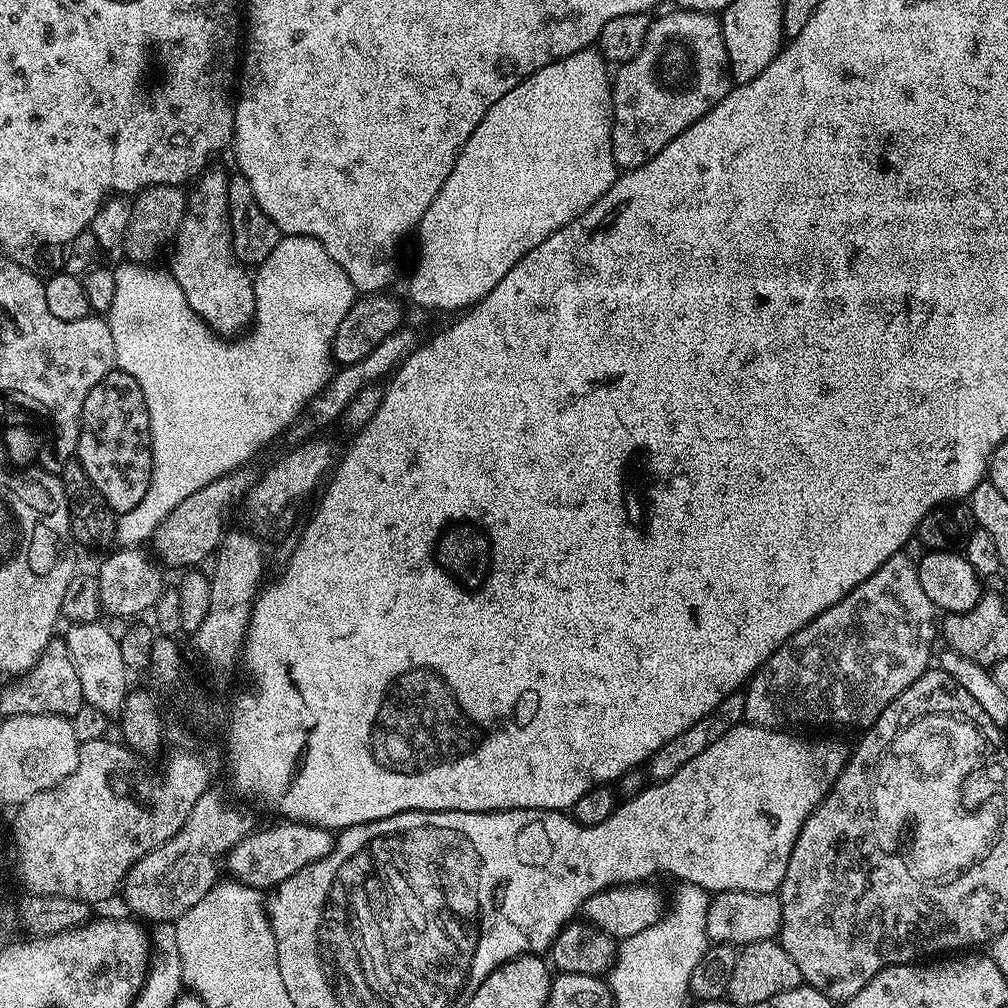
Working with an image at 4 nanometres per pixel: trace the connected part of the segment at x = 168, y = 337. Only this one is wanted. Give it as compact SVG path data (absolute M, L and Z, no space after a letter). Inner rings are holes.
M284 236L278 242L278 246L274 246L270 258L266 258L255 269L256 314L250 325L250 331L239 338L225 339L225 337L217 336L208 327L206 321L198 318L198 314L194 314L194 310L190 310L190 306L186 302L186 294L182 294L182 286L178 286L178 282L173 278L171 271L159 272L156 266L135 262L123 263L118 266L115 265L114 268L114 306L107 312L106 319L110 326L110 334L114 338L115 367L121 372L130 374L130 378L134 378L134 382L138 382L146 402L146 410L150 418L150 434L152 435L152 477L150 478L150 486L146 490L142 502L138 502L138 506L134 506L134 510L121 512L116 517L115 543L125 548L135 548L151 541L156 527L174 510L174 506L186 502L186 498L190 498L190 494L198 494L198 490L202 490L202 486L210 486L210 482L229 475L236 468L251 465L253 463L252 459L275 436L283 437L288 429L300 419L305 406L328 385L328 381L334 375L334 361L331 357L332 339L338 330L338 325L342 323L342 318L346 318L346 314L356 303L358 293L353 288L350 278L342 270L342 266L338 266L338 262L334 262L334 258L330 258L330 254L326 254L326 250L314 237Z

